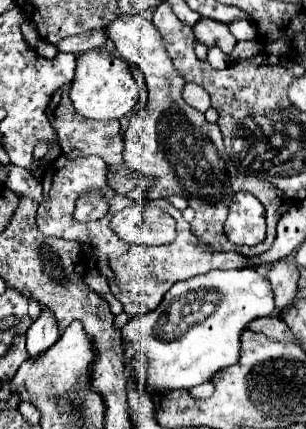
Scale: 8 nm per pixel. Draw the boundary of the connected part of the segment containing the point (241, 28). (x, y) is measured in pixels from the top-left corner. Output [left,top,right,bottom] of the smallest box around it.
[229,20,257,40]

